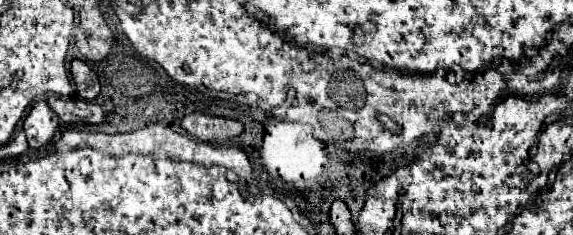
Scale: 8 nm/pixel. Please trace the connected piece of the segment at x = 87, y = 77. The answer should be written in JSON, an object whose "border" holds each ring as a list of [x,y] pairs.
{"border":[[[85,60],[71,62],[71,76],[73,76],[73,82],[77,84],[77,92],[81,98],[93,100],[99,94],[99,90],[101,90],[99,78]]]}

